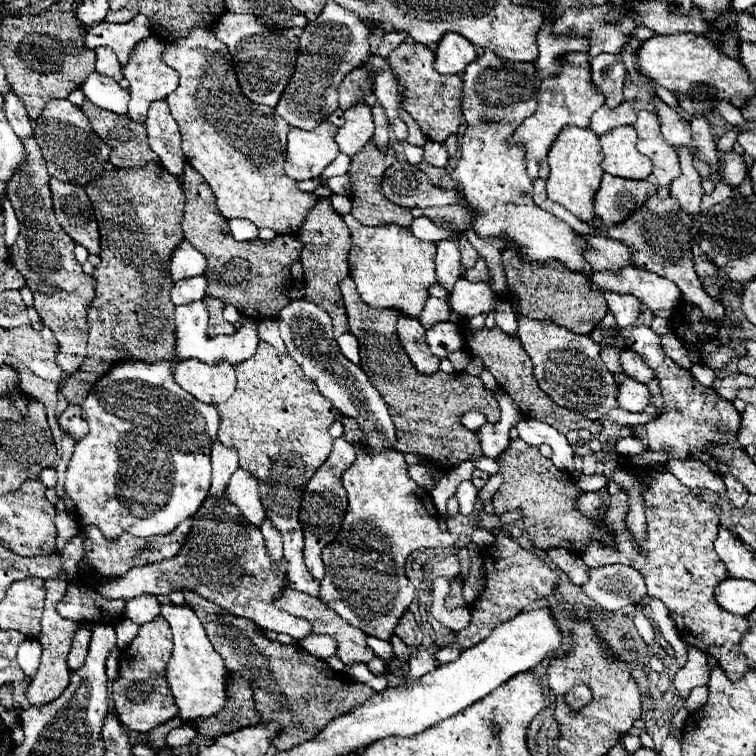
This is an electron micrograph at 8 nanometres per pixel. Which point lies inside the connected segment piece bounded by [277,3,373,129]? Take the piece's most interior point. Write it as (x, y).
(336, 41)

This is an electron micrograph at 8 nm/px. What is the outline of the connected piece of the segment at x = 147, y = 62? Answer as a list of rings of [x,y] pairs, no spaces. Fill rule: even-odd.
[[[149,35],[137,43],[133,53],[129,55],[129,63],[121,69],[123,77],[129,81],[129,93],[131,93],[131,101],[129,101],[126,115],[133,121],[143,123],[147,117],[149,105],[161,97],[167,97],[169,93],[173,93],[177,89],[177,71],[167,67],[161,61],[161,51],[163,51],[163,41],[159,37]]]

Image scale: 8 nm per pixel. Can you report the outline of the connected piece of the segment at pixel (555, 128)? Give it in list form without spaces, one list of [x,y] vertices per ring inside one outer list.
[[[565,53],[559,57],[561,61],[561,73],[559,75],[553,75],[549,79],[543,79],[541,83],[541,89],[539,89],[539,107],[537,111],[527,117],[519,129],[515,131],[513,135],[513,143],[521,143],[525,145],[526,149],[526,165],[528,176],[531,177],[533,183],[532,197],[533,201],[544,209],[545,211],[551,211],[553,215],[557,215],[559,219],[563,219],[575,233],[583,235],[583,233],[593,233],[597,235],[597,231],[585,223],[585,221],[579,221],[573,213],[569,213],[563,205],[559,203],[553,203],[547,195],[545,195],[545,183],[547,183],[547,177],[549,177],[549,165],[547,165],[547,153],[549,153],[549,145],[553,145],[553,141],[557,139],[557,133],[565,127],[565,125],[571,125],[571,123],[577,123],[579,127],[589,127],[589,121],[591,121],[591,115],[605,103],[605,95],[595,91],[595,85],[591,81],[591,67],[589,67],[589,53]]]

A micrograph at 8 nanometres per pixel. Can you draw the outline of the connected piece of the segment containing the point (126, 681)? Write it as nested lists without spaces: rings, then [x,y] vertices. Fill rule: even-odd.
[[[157,617],[151,623],[145,623],[133,643],[119,655],[119,677],[113,681],[113,703],[121,723],[137,733],[149,733],[153,727],[167,723],[177,715],[177,705],[169,695],[165,685],[165,661],[173,649],[169,623],[163,617]]]

